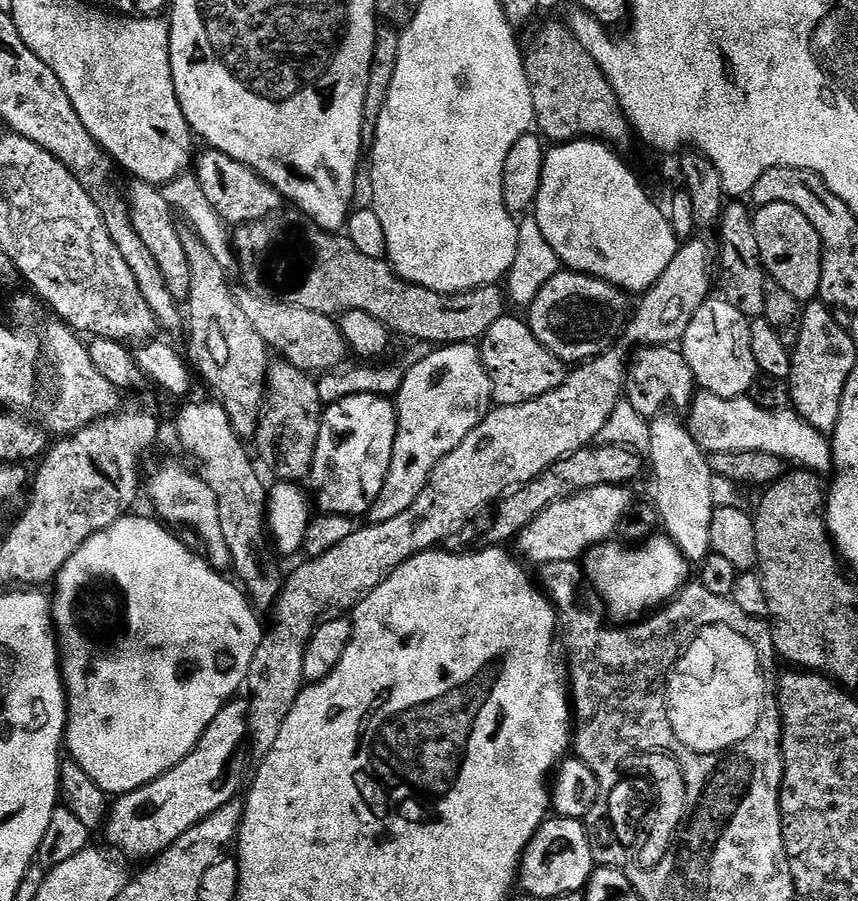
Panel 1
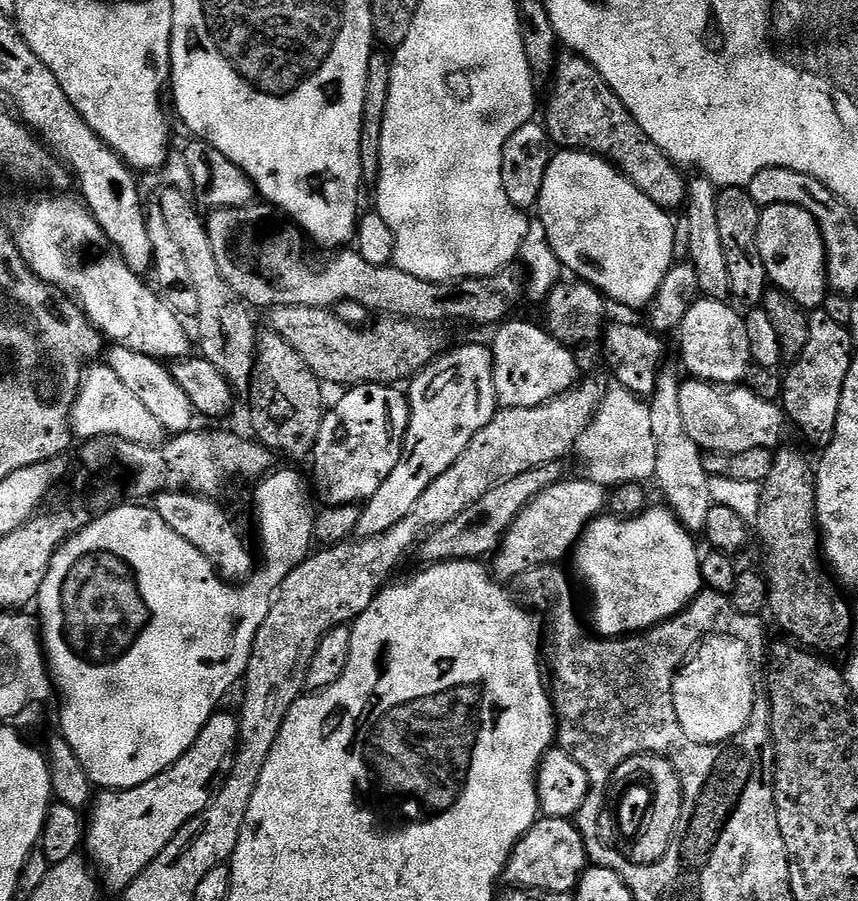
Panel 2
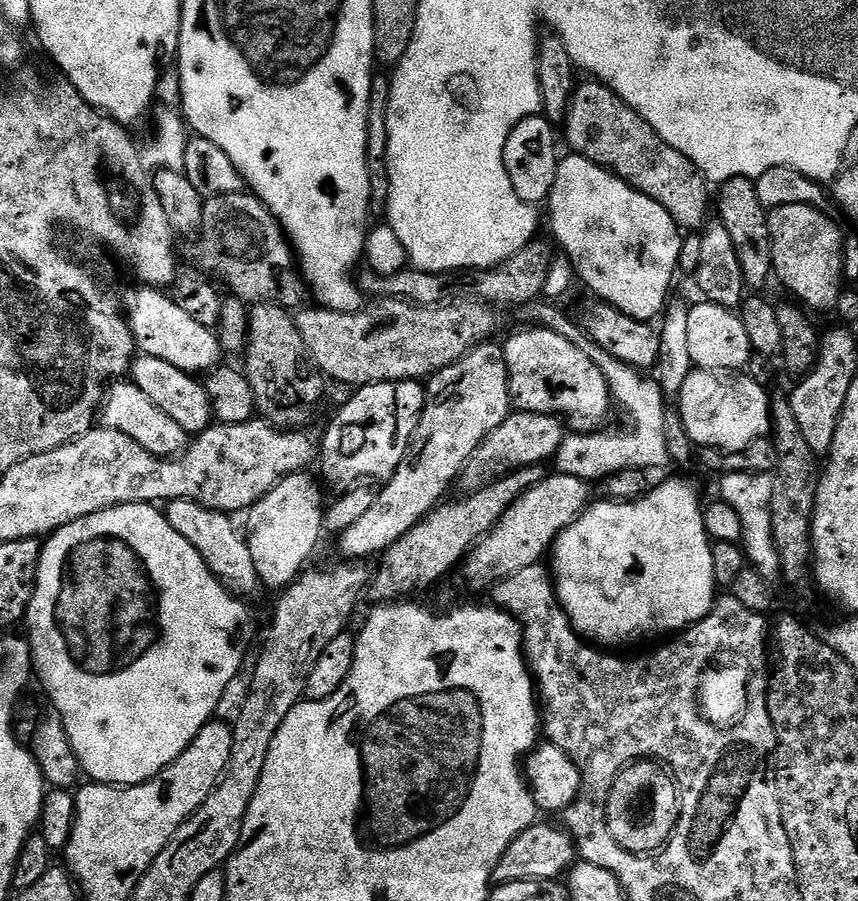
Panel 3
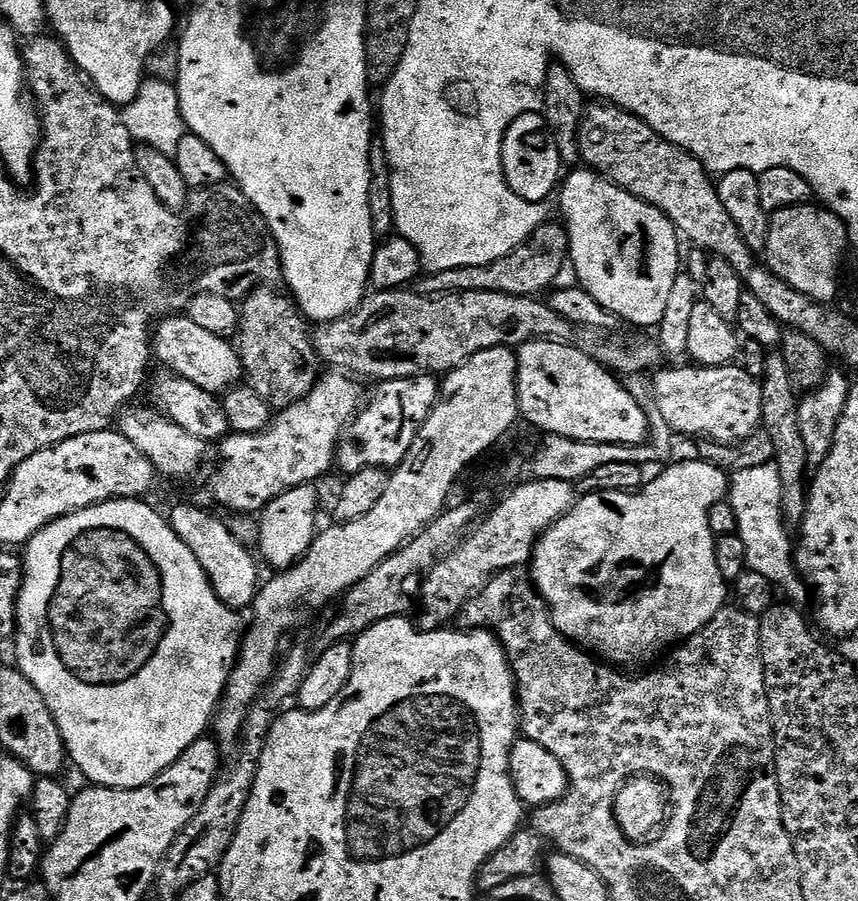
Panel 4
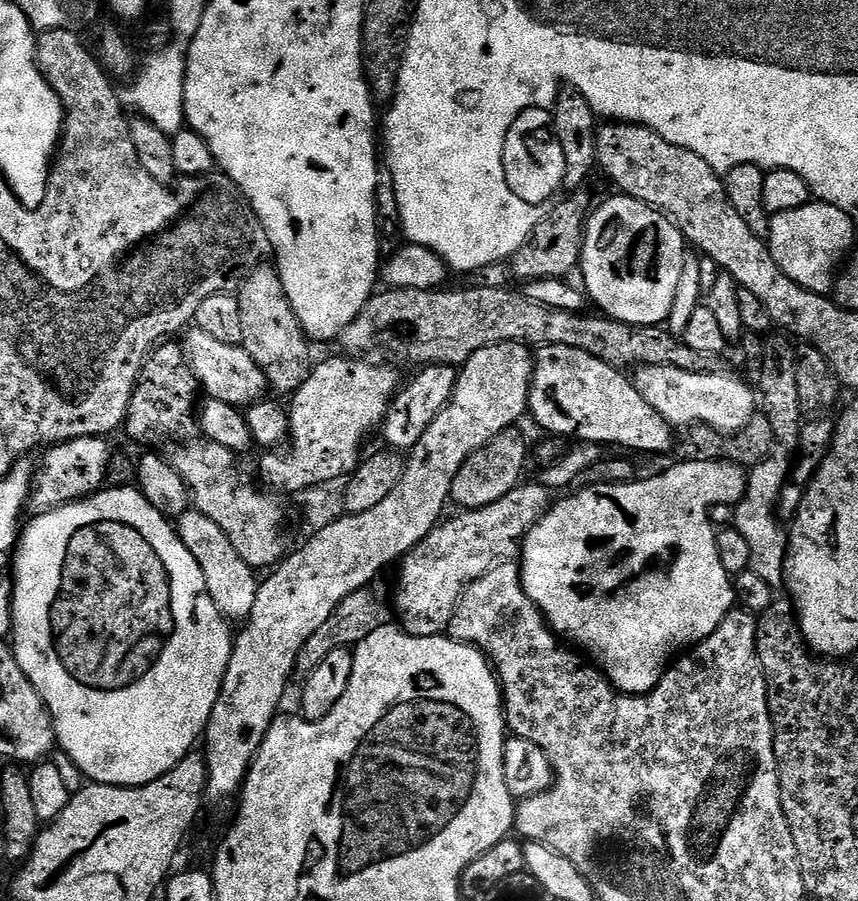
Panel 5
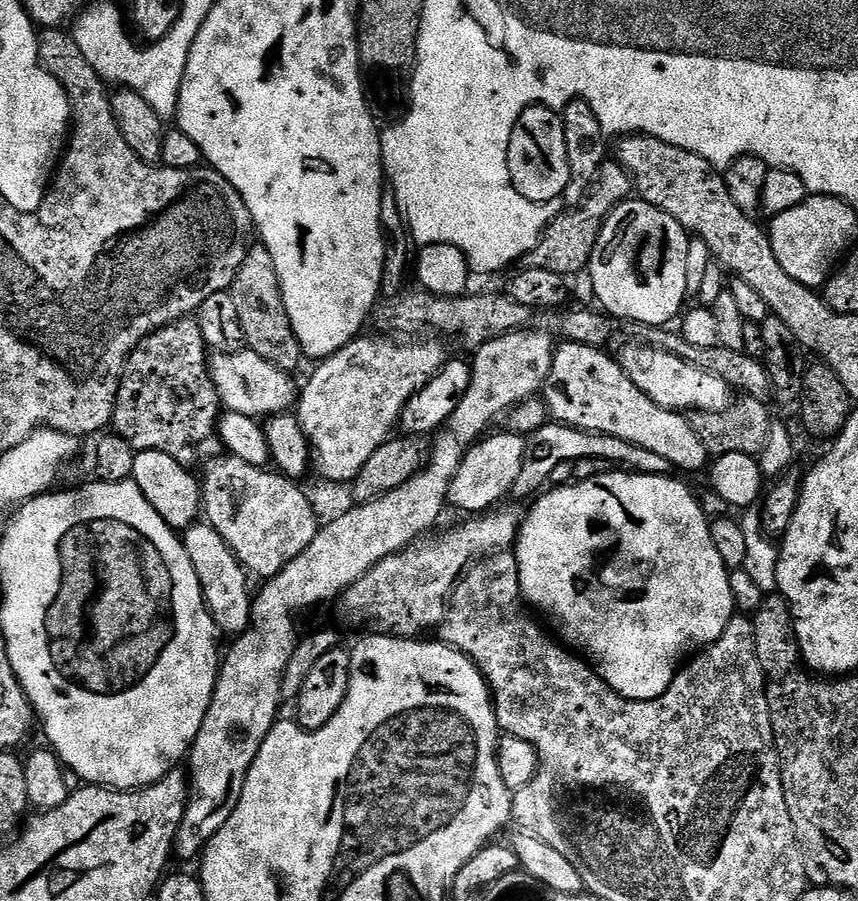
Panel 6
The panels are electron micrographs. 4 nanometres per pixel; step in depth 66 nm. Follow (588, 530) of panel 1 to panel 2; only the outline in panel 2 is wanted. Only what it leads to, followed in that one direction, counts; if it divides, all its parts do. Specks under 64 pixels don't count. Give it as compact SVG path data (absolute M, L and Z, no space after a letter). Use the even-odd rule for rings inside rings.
M565 478L554 486L550 486L550 490L544 490L534 502L530 502L530 506L526 506L526 510L522 510L522 514L518 514L518 518L510 526L504 540L501 541L499 548L491 557L490 571L493 577L500 582L512 582L515 581L516 577L521 576L522 573L534 566L560 564L563 561L563 556L567 552L569 555L575 549L589 524L597 519L609 507L609 504L609 489L585 478L578 478L578 480Z

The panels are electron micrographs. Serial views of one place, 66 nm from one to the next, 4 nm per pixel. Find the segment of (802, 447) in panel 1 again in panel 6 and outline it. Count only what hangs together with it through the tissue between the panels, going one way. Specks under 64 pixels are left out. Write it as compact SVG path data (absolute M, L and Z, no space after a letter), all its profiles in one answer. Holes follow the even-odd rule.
M639 342L628 344L618 353L620 369L658 406L670 409L671 412L681 414L689 410L698 412L724 412L734 399L733 389L728 387L722 378L702 370L698 366L690 366L682 358L664 352L660 348L649 348Z

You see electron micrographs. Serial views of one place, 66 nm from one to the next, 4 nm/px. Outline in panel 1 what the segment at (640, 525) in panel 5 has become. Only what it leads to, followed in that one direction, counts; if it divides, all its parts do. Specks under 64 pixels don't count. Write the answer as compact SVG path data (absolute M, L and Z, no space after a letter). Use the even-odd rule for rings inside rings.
M653 534L635 546L624 542L595 544L582 560L582 572L604 595L608 612L616 622L635 621L671 601L689 579L688 568L689 561L685 560L680 547L664 534Z

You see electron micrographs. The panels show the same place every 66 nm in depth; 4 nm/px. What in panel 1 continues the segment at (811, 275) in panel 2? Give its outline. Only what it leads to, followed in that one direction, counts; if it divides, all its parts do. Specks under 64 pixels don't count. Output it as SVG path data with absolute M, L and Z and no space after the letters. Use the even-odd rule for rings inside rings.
M771 204L756 208L752 221L767 279L778 282L782 290L787 290L798 301L815 301L820 295L822 249L818 234L814 226L810 226L806 214L802 214L802 210L794 210L794 206Z

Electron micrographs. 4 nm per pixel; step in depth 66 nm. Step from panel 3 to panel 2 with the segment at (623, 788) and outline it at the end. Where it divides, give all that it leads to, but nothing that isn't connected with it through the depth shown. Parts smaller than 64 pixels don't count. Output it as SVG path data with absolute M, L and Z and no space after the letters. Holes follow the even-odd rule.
M652 753L625 757L621 766L618 766L615 771L613 783L625 786L628 782L644 778L651 780L657 787L657 801L654 814L651 815L650 822L647 823L646 830L642 833L642 838L629 845L628 856L633 864L652 865L660 861L672 845L677 826L683 816L684 790L681 786L680 774L674 770L673 764L664 756L656 756Z

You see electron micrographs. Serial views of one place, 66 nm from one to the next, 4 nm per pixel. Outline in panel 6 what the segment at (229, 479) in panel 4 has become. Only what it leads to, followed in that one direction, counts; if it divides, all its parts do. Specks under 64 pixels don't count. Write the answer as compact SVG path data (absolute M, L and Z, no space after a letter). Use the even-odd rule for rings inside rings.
M368 335L351 340L327 360L319 361L313 367L316 369L308 385L305 388L303 385L298 396L298 417L315 456L315 471L320 471L318 476L321 481L332 481L341 486L355 480L374 450L378 450L378 446L385 444L397 431L406 402L410 402L410 398L422 390L422 386L426 386L426 382L430 382L430 378L434 378L434 374L438 374L438 370L450 359L450 352L439 344L439 339L424 340L421 344L395 344L392 340Z

